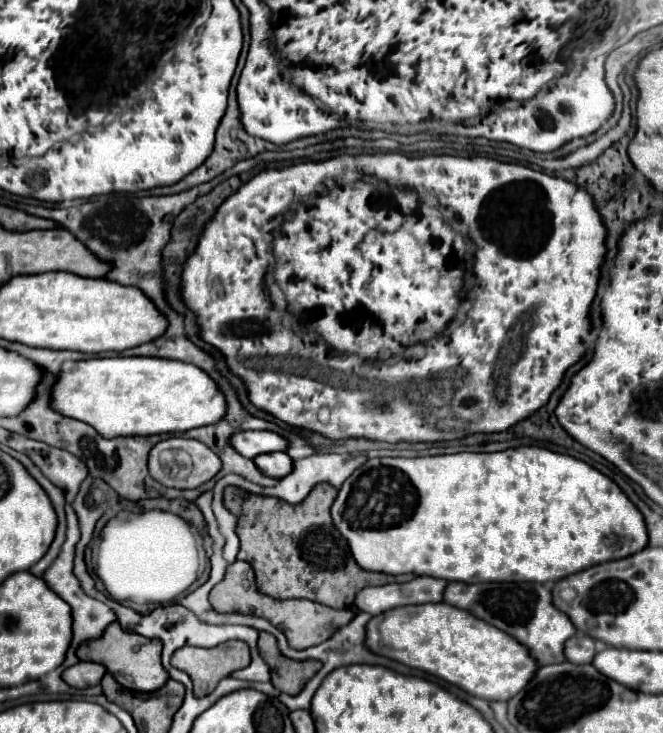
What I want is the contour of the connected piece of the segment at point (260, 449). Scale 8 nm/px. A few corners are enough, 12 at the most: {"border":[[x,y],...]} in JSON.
{"border":[[238,432],[232,446],[246,458],[286,452],[276,432]]}

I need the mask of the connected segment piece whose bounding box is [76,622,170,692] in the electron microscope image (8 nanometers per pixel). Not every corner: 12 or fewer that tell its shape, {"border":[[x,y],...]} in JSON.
{"border":[[122,630],[80,644],[124,688],[154,692],[170,678],[160,640]]}

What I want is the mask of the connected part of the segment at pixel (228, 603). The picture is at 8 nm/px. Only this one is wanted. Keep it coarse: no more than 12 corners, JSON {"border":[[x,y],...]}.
{"border":[[230,564],[212,588],[218,612],[270,620],[304,650],[350,624],[352,610],[260,594],[252,566]]}

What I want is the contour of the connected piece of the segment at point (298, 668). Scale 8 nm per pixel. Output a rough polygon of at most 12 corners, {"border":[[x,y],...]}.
{"border":[[270,632],[258,648],[270,666],[272,684],[298,694],[322,668],[320,660],[290,660]]}

